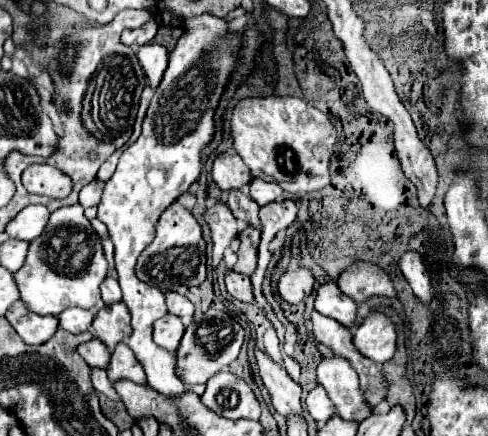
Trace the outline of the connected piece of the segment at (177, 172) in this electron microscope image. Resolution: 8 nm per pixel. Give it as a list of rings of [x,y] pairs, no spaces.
[[[196,16],[186,20],[186,30],[170,54],[168,68],[148,106],[140,138],[122,152],[114,176],[106,182],[97,218],[108,226],[116,248],[116,272],[122,288],[122,302],[132,316],[132,334],[128,346],[142,364],[148,384],[166,398],[178,398],[186,386],[172,372],[172,352],[152,342],[152,324],[168,310],[162,290],[156,290],[134,276],[134,264],[140,252],[152,242],[154,224],[180,194],[200,176],[200,150],[212,140],[212,114],[218,106],[224,84],[234,70],[240,38],[230,38],[226,20],[216,16]]]

